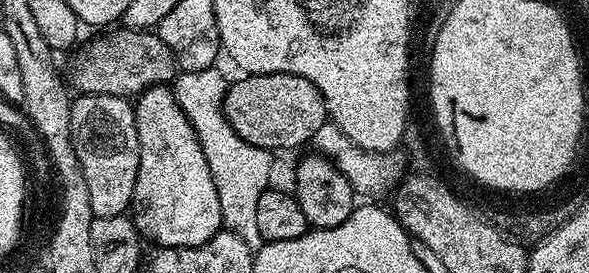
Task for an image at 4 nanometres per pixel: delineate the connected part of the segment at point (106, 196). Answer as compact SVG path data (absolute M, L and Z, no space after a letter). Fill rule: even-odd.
M76 95L71 101L71 137L85 186L89 190L92 217L124 215L131 207L139 165L139 143L132 101L121 96Z

